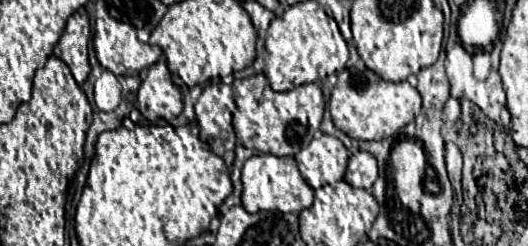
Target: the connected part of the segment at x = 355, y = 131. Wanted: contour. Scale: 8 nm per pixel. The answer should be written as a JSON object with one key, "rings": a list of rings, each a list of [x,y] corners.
{"rings":[[[349,68],[339,74],[339,80],[331,92],[329,110],[333,124],[355,140],[383,140],[407,126],[421,110],[421,96],[407,80],[393,84],[381,80],[371,70]]]}

